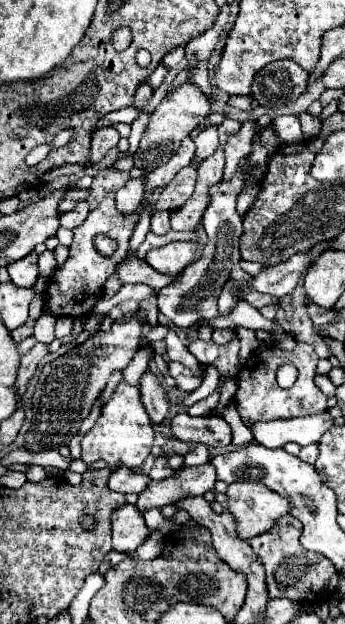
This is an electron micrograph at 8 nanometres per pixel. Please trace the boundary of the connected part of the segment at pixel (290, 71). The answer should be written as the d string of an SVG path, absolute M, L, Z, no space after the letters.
M279 60L267 64L255 74L251 96L265 108L281 108L297 100L305 92L309 72L293 60Z

